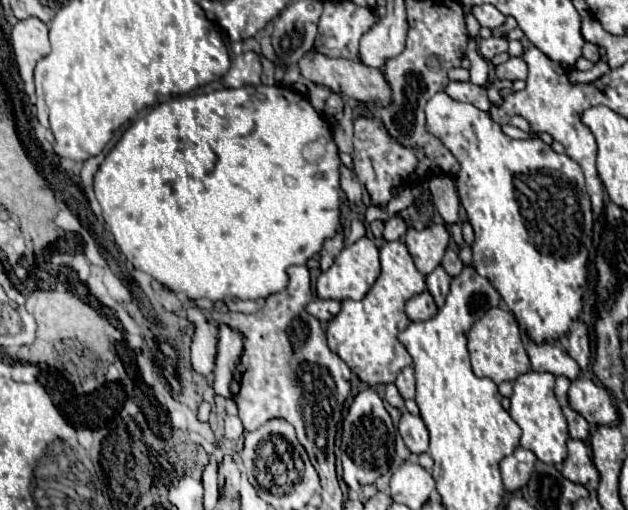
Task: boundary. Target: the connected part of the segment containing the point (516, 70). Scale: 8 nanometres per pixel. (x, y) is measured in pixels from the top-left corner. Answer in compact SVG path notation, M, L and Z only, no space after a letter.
M509 58L505 64L495 68L495 80L525 80L528 67L523 58Z

